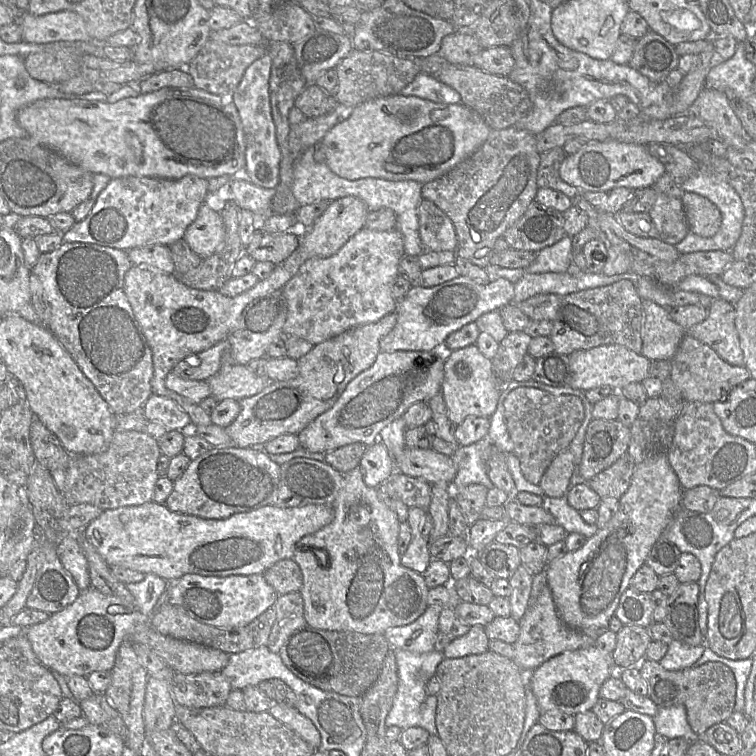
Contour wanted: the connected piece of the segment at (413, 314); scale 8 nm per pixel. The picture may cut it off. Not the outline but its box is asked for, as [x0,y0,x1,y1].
[380,276,514,351]

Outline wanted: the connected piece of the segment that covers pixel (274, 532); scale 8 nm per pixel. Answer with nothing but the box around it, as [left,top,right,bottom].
[80,501,334,582]

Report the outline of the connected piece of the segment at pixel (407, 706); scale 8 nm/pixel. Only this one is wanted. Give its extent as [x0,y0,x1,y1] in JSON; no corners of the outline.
[386,649,444,735]

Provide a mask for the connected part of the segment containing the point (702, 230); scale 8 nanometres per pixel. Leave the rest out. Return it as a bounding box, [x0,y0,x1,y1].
[681,192,721,238]

